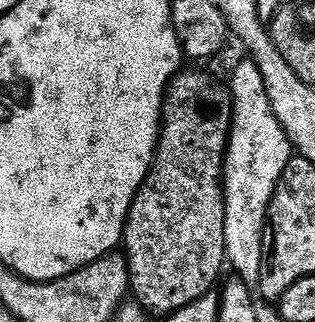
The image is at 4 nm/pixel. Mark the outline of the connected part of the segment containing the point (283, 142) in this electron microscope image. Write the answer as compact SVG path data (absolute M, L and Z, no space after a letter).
M243 59L242 62L239 63L238 66L235 67L234 70L231 71L230 77L228 76L228 84L230 87L230 94L232 95L232 103L234 104L234 118L232 119L232 123L230 124L230 138L228 139L228 147L226 148L226 168L224 170L224 176L222 178L222 190L226 193L226 210L224 211L224 247L226 248L226 259L229 265L229 268L234 268L233 272L241 278L244 284L257 287L260 283L260 263L264 259L264 243L262 242L264 238L266 238L268 232L268 218L270 215L270 204L272 203L272 199L274 198L274 192L276 191L276 187L280 183L280 175L284 175L284 167L288 167L288 163L290 162L290 158L292 156L292 146L290 140L288 139L288 135L284 131L284 127L280 123L280 119L276 119L276 115L272 111L272 103L268 99L268 87L264 87L264 75L260 75L260 67L256 67L256 63L249 59Z

